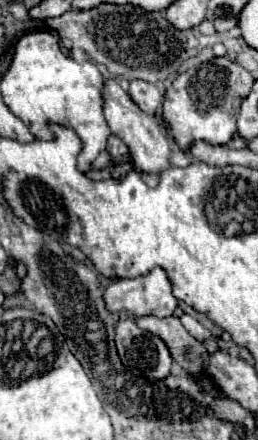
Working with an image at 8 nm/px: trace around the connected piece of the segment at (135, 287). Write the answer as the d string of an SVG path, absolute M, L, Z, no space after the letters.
M152 268L150 274L126 280L114 280L106 286L104 300L108 310L128 310L132 316L166 318L178 306L172 294L172 282L162 268Z

